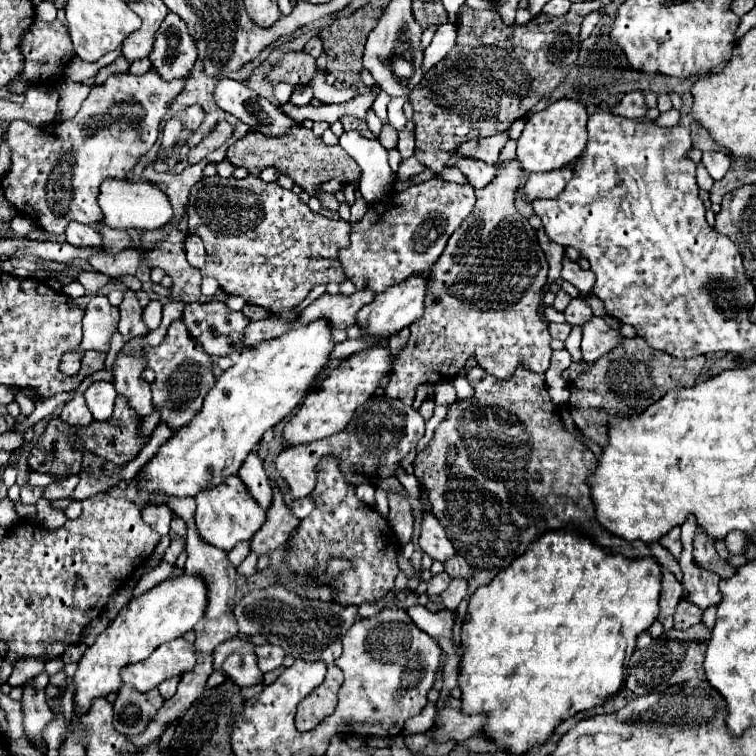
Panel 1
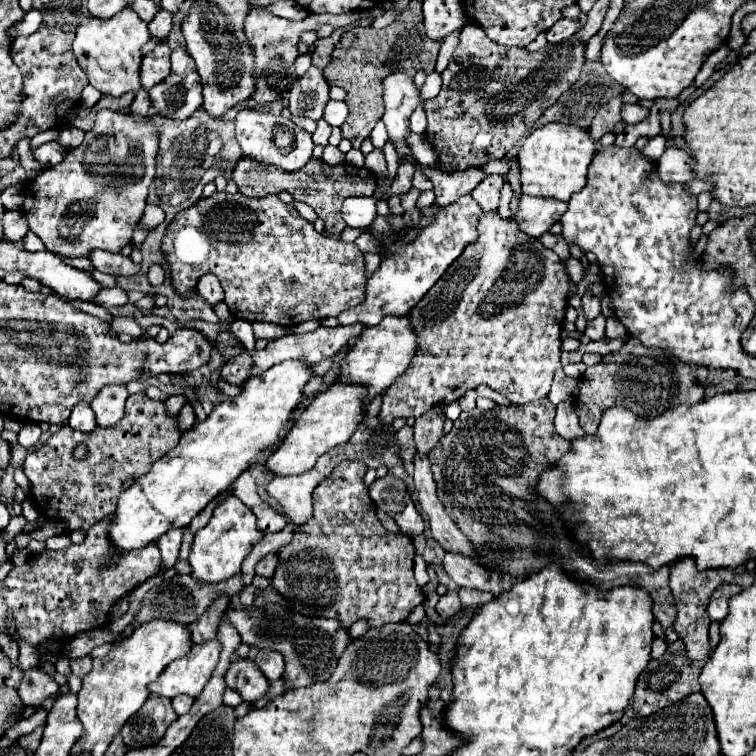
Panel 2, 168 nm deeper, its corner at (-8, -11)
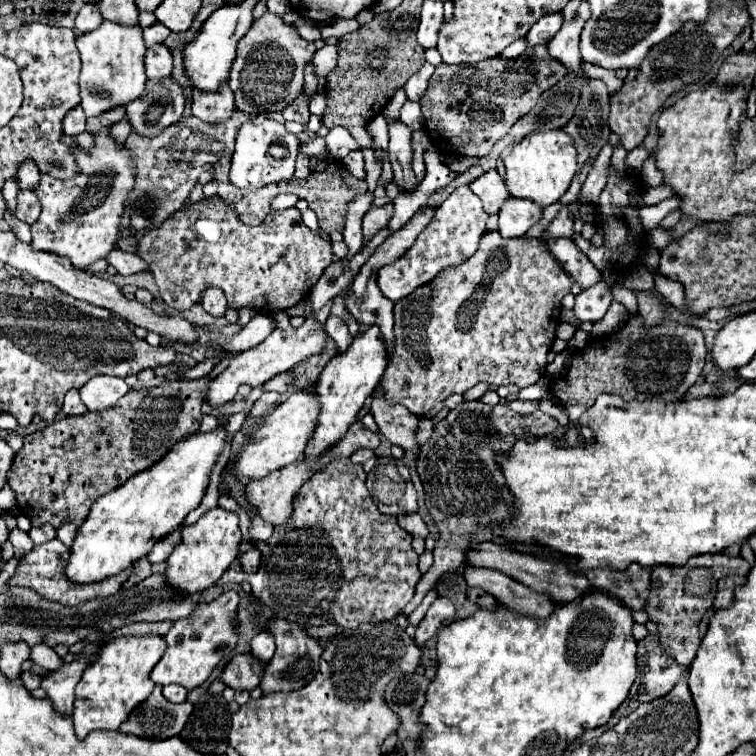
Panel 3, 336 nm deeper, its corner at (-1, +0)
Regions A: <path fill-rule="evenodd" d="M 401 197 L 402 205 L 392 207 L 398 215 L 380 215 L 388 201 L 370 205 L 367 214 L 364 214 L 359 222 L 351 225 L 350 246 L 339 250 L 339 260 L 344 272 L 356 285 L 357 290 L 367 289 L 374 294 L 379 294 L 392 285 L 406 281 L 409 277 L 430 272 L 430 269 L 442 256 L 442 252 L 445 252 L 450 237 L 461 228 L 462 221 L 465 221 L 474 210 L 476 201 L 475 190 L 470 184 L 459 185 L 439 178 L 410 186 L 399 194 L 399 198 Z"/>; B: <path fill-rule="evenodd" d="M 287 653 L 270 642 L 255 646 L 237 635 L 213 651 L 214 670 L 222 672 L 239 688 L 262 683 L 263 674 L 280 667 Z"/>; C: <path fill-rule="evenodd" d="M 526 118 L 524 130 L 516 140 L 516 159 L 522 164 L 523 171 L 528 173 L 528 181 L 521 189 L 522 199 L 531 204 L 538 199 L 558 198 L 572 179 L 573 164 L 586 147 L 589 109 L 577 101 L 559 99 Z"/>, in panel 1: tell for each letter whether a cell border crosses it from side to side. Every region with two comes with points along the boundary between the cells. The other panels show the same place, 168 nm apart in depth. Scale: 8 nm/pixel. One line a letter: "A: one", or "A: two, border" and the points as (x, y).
A: one
B: two, border (255, 646), (256, 664), (263, 673)
C: two, border (572, 164), (570, 163), (562, 168), (546, 172), (530, 172), (528, 174)

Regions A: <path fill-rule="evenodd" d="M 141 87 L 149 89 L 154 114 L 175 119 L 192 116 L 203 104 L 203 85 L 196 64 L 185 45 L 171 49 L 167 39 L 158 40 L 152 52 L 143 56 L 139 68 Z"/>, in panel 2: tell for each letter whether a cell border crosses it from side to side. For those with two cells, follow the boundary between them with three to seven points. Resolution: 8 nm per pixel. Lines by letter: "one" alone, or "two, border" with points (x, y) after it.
A: two, border (173, 49), (169, 57), (169, 73), (158, 83), (148, 88)

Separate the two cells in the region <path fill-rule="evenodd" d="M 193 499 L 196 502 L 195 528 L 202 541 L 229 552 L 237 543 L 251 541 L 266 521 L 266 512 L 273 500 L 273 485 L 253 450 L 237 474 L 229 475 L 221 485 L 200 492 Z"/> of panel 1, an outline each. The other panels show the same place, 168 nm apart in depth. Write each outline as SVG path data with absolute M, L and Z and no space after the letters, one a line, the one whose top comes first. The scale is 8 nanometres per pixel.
M255 450L251 451L237 473L254 501L267 510L273 500L273 485L265 473Z
M237 474L229 475L221 485L198 493L193 499L196 502L194 523L198 535L202 541L222 551L229 552L237 543L251 541L266 521L267 510L262 509L261 505L254 501Z

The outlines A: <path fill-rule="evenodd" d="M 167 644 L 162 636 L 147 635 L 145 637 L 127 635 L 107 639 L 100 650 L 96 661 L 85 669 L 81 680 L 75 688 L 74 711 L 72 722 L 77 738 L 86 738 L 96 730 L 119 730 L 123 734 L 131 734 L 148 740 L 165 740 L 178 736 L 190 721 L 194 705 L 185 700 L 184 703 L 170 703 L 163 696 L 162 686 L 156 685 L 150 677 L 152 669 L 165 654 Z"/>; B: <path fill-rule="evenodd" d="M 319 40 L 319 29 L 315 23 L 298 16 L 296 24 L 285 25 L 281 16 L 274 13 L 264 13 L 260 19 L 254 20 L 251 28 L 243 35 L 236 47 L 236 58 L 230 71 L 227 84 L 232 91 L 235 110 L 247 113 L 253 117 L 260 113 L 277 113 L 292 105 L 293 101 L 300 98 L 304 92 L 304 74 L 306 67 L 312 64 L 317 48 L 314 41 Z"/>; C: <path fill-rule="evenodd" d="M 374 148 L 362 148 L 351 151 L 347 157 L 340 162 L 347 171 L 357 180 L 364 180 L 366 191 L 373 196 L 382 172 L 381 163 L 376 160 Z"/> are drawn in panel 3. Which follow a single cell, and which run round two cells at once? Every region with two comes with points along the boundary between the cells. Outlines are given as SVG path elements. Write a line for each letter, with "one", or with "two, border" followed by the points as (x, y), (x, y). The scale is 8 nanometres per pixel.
A: two, border (156, 685), (148, 697), (119, 726), (119, 729)
B: two, border (293, 25), (299, 35), (312, 42)
C: two, border (361, 150), (366, 173), (364, 180)

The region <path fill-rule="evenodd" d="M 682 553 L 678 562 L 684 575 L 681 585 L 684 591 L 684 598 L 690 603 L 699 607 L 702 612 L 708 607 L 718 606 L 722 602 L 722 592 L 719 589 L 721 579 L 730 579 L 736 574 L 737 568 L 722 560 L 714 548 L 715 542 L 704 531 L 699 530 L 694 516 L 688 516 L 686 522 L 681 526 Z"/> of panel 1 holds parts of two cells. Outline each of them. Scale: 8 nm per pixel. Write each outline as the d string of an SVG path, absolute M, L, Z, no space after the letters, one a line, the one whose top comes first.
M688 516L681 526L683 548L677 560L684 575L681 580L684 598L704 612L708 607L718 606L722 602L722 592L719 589L721 578L717 573L702 569L694 563L693 539L698 530L694 516Z
M698 530L693 539L692 553L694 563L697 563L698 567L702 569L717 573L721 579L730 579L736 574L737 568L734 568L726 560L721 559L720 555L716 553L714 543L714 540L707 533Z

